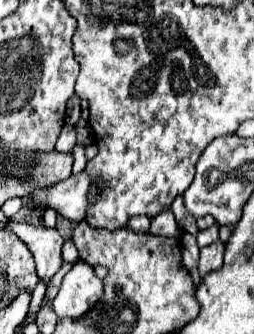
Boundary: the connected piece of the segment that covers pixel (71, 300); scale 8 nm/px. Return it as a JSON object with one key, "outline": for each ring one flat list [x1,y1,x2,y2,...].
{"outline":[[82,258,74,262,72,270,64,276,62,286,52,302,58,318,80,318,102,296,102,280,96,276,94,266]]}

